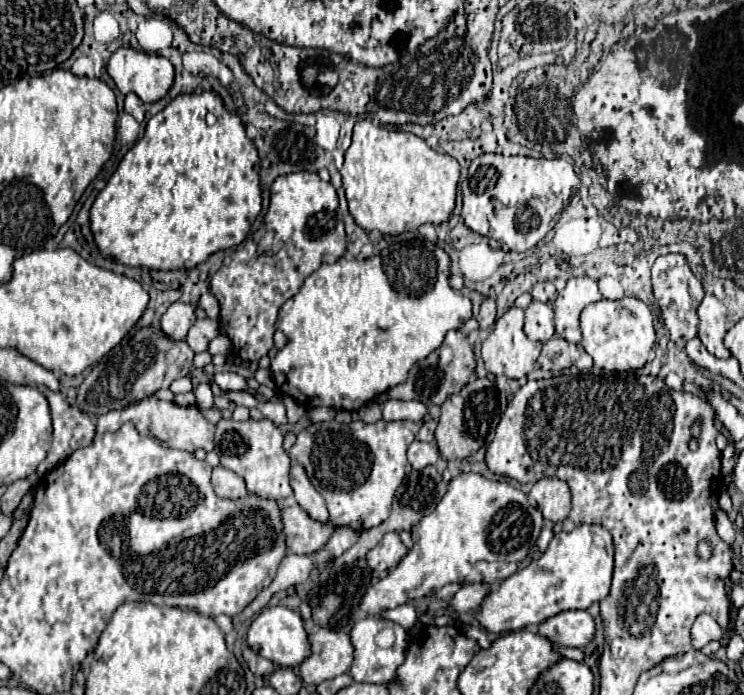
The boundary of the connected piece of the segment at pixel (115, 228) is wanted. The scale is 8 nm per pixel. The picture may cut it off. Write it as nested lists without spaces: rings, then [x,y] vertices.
[[[204,91],[202,94],[178,95],[172,103],[168,103],[160,113],[156,113],[146,123],[144,137],[140,141],[136,141],[134,147],[124,155],[124,159],[120,161],[118,169],[114,171],[110,181],[106,183],[106,187],[96,195],[96,201],[90,207],[90,225],[92,225],[94,241],[96,241],[96,245],[98,245],[98,249],[100,249],[100,253],[104,257],[112,257],[112,259],[116,259],[116,261],[120,261],[124,265],[130,265],[130,267],[148,267],[148,269],[162,269],[162,271],[192,269],[198,263],[206,261],[212,253],[236,247],[236,245],[240,245],[246,239],[246,235],[250,231],[250,225],[254,223],[256,215],[260,213],[260,203],[262,203],[262,199],[260,199],[258,169],[260,169],[260,165],[258,165],[258,151],[256,151],[254,143],[246,137],[242,119],[236,113],[230,113],[224,107],[224,103],[218,97],[218,93]]]

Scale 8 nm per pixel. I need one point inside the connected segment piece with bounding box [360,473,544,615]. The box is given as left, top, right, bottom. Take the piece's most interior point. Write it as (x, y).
(481, 529)

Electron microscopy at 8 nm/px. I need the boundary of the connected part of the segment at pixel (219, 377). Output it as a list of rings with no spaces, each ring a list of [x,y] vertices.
[[[232,371],[214,373],[214,383],[224,391],[244,391],[246,389],[246,379]]]

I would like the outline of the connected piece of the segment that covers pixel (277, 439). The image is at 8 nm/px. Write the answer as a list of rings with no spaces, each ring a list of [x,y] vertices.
[[[220,419],[216,425],[216,451],[220,455],[220,463],[240,475],[246,481],[250,493],[258,497],[266,497],[282,503],[292,495],[290,487],[290,455],[282,447],[284,433],[270,419],[248,419],[248,421],[232,421]]]

